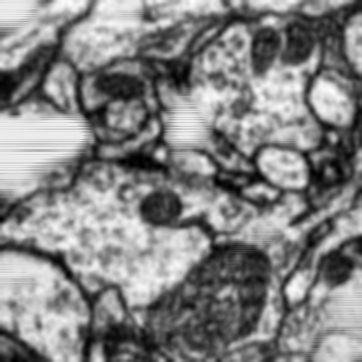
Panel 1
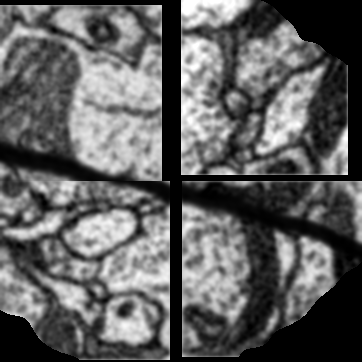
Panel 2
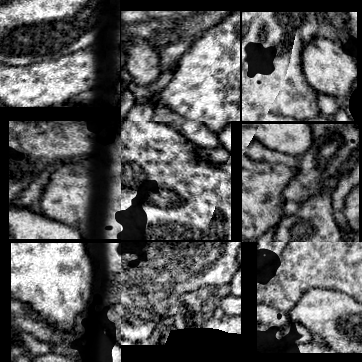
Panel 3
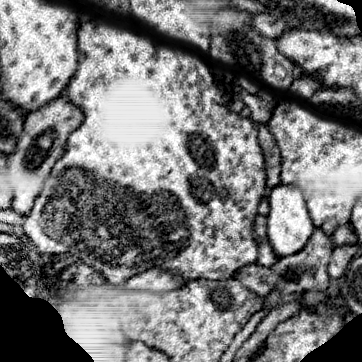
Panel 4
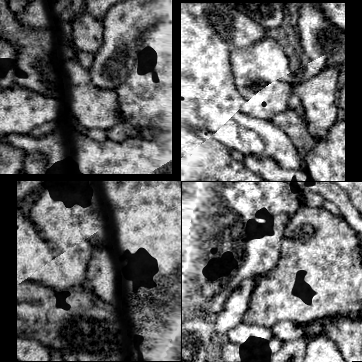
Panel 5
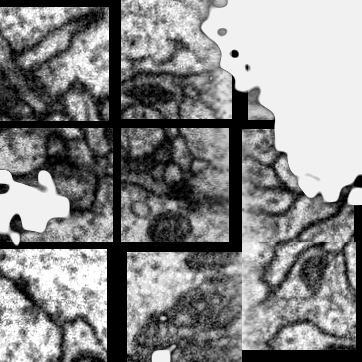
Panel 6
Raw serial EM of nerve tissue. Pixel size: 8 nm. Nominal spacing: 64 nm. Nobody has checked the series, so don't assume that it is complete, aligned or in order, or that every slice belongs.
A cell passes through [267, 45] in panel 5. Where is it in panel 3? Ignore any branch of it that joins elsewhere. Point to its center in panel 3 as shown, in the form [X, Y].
[330, 69]

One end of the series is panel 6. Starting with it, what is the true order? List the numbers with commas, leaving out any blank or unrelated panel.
6, 1, 3, 4, 2, 5

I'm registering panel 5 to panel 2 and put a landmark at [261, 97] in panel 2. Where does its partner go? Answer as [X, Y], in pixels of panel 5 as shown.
[18, 141]

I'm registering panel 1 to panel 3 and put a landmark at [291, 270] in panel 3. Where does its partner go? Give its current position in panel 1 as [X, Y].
[317, 318]

